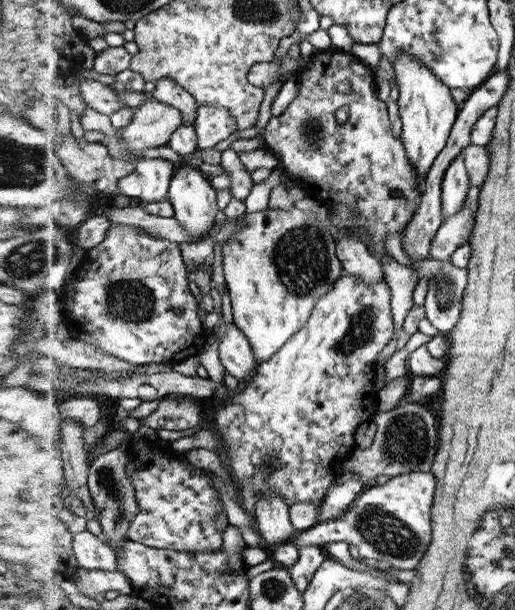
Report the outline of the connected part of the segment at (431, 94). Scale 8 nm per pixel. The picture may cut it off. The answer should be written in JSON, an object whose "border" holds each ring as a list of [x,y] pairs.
{"border":[[[398,52],[397,58],[391,63],[399,87],[398,105],[402,122],[400,136],[403,137],[410,163],[416,170],[420,188],[423,189],[424,178],[431,171],[437,155],[447,146],[453,123],[456,122],[460,110],[451,97],[450,88],[417,57]]]}

